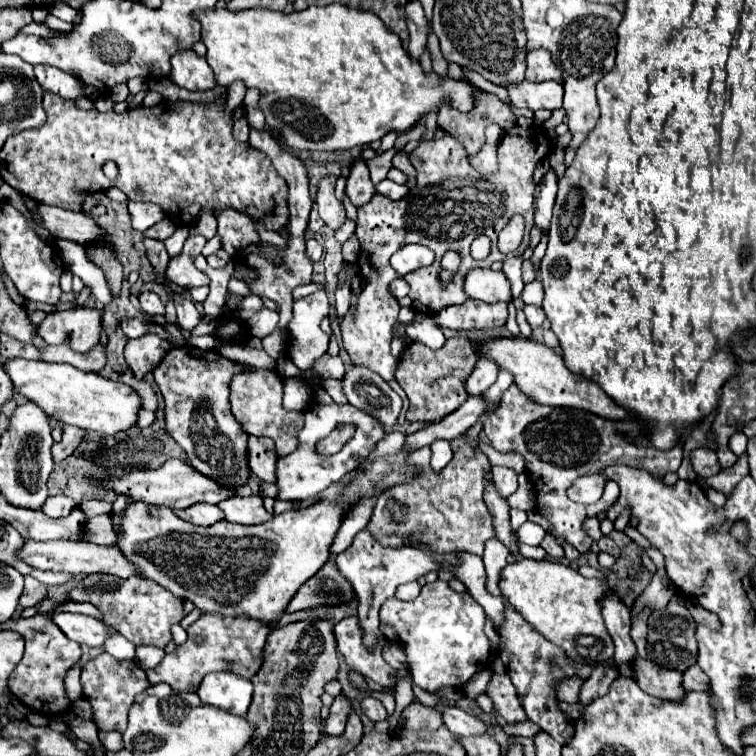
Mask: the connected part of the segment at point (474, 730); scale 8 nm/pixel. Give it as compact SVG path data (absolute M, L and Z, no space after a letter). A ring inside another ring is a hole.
M446 705L442 709L442 719L444 719L444 725L456 735L466 735L468 737L468 735L486 733L486 725L482 723L480 717L468 715L462 709L452 707L452 705Z

